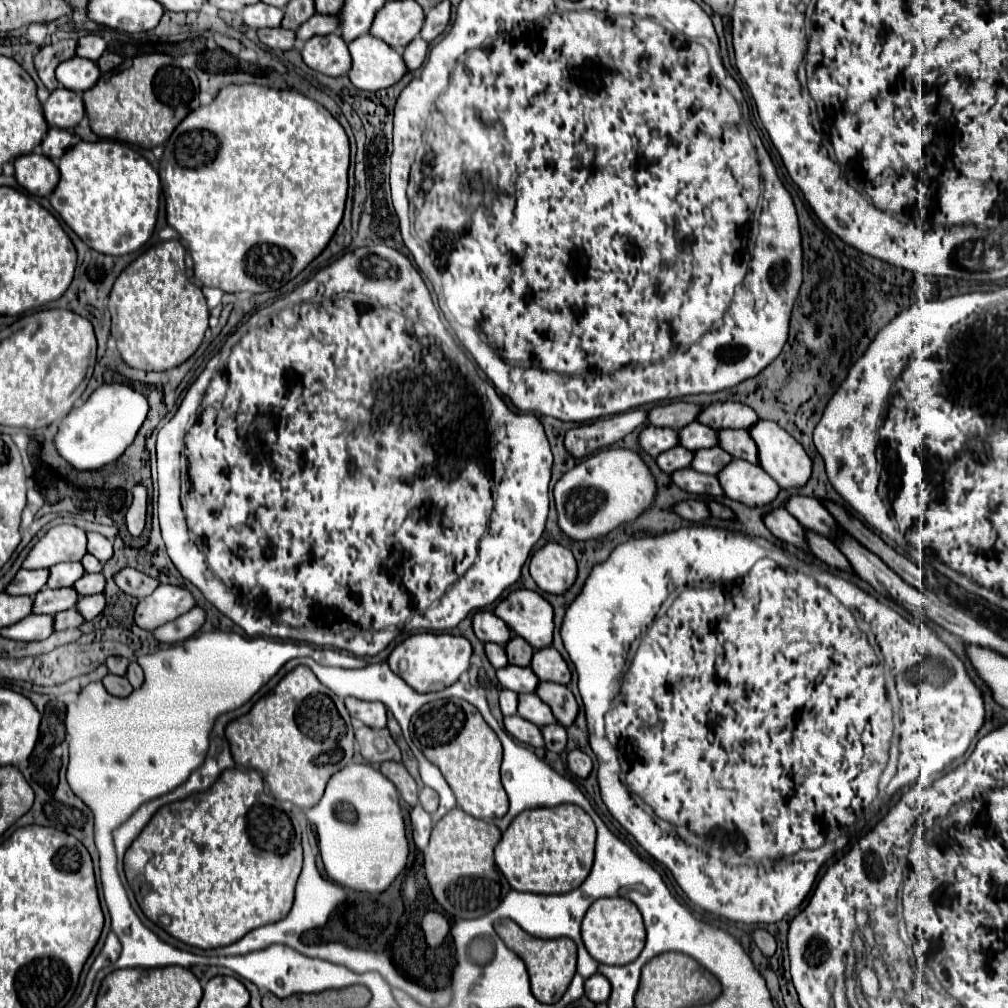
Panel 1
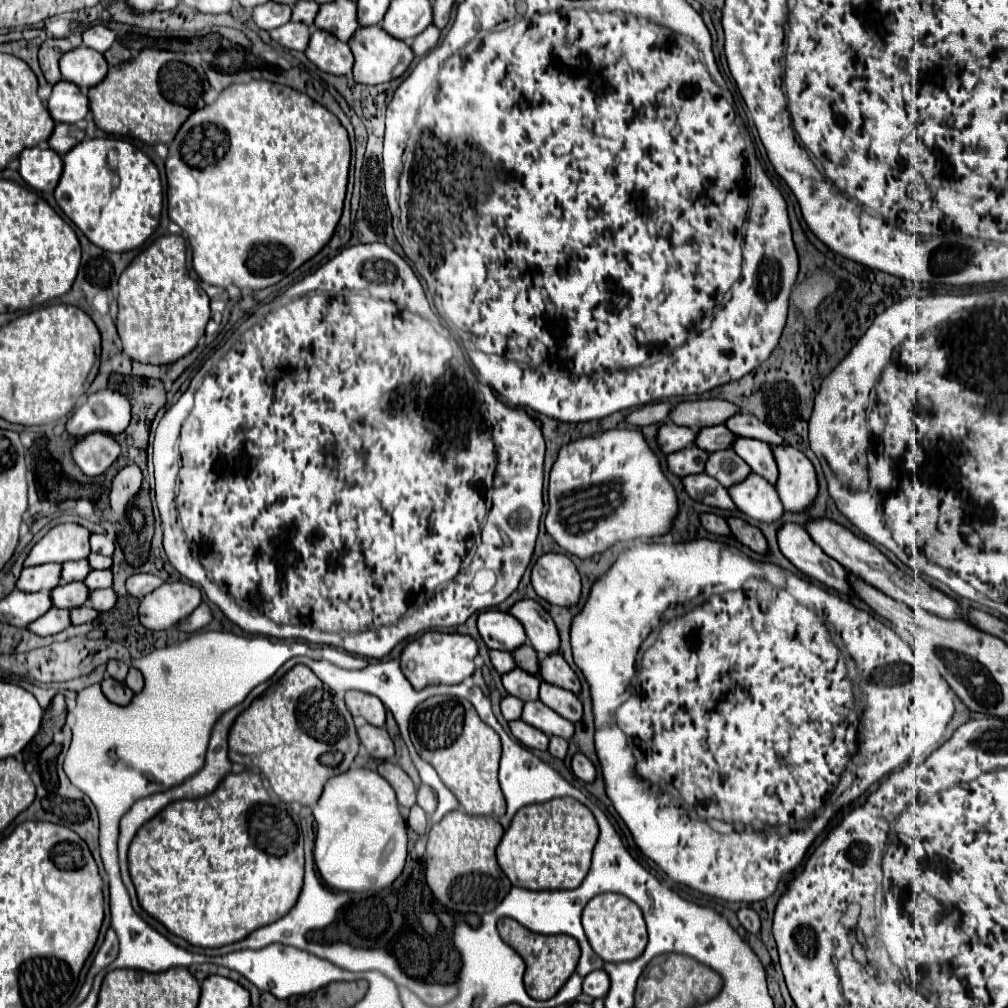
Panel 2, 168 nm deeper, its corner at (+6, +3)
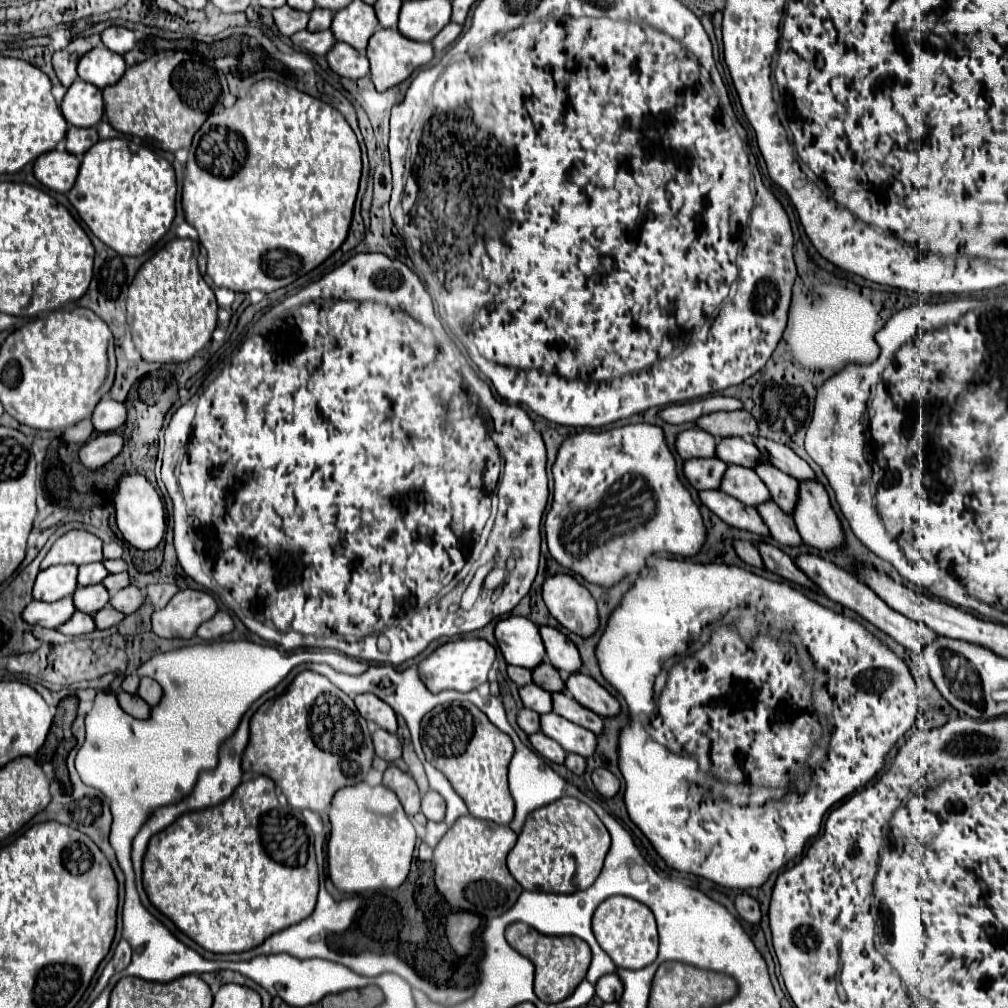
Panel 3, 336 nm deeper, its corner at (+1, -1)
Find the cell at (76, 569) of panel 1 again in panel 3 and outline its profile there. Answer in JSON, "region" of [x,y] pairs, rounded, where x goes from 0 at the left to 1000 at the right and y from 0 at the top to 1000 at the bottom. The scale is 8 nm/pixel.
{"region":[[[100,558],[96,560],[84,560],[78,563],[78,581],[90,581],[90,579],[100,579],[108,567]]]}

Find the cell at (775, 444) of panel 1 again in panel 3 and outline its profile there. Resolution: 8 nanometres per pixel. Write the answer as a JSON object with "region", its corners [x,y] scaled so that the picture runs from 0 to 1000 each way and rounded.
{"region":[[[795,478],[793,482],[795,488],[787,516],[797,538],[814,548],[834,546],[838,542],[838,530],[816,480]]]}

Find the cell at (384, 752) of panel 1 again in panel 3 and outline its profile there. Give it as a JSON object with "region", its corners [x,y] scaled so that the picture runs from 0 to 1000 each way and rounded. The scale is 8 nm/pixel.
{"region":[[[374,724],[370,726],[370,738],[372,738],[372,748],[384,756],[390,756],[398,752],[398,736],[392,728],[384,724]]]}

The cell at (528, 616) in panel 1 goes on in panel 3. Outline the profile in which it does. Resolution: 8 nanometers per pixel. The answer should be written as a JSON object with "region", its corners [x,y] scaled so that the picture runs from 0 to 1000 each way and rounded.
{"region":[[[537,621],[537,633],[543,645],[543,655],[559,669],[570,669],[576,665],[576,651],[572,641],[555,625],[547,623],[547,621]]]}

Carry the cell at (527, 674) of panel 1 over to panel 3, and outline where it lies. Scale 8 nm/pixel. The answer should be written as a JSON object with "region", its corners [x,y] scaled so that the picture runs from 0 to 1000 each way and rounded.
{"region":[[[525,679],[525,681],[515,683],[515,688],[517,688],[517,694],[519,694],[519,700],[521,700],[521,702],[531,704],[533,708],[549,706],[547,688],[541,687],[541,685],[537,685],[533,679]]]}

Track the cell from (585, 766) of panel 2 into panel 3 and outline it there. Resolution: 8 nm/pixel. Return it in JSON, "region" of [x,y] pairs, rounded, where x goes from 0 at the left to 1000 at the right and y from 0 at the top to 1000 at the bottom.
{"region":[[[592,762],[588,766],[588,778],[590,778],[592,786],[600,792],[608,792],[614,786],[614,780],[616,780],[614,772],[608,766],[604,766],[602,762]]]}

